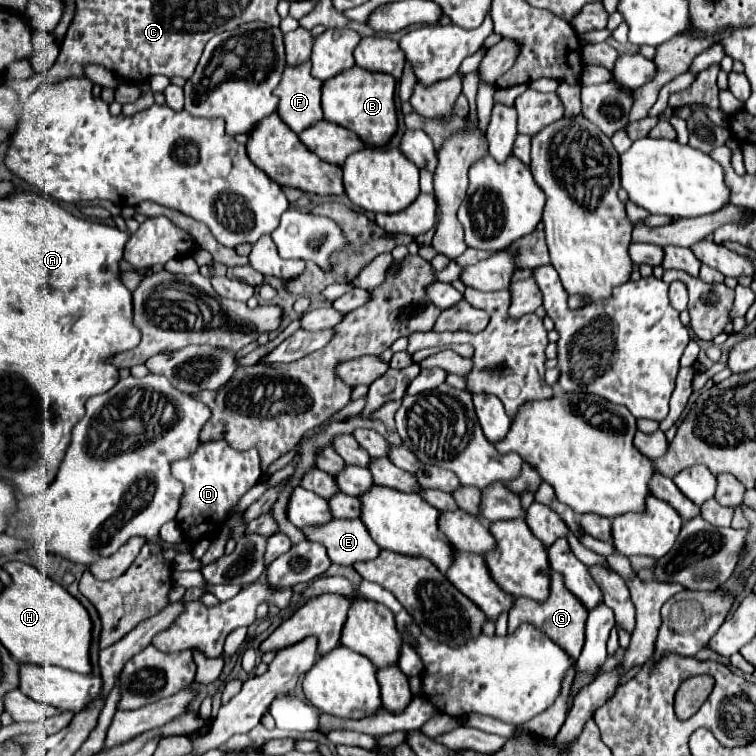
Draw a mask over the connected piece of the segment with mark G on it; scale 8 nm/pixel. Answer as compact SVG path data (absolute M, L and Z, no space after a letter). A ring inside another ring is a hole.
M551 571L551 595L545 603L533 603L531 599L517 599L513 609L509 611L509 633L513 633L521 623L531 623L541 633L545 633L549 639L553 639L567 655L571 655L573 661L577 661L583 643L585 643L585 619L587 611L581 607L579 599L573 599L569 591L565 591L565 583L557 571Z

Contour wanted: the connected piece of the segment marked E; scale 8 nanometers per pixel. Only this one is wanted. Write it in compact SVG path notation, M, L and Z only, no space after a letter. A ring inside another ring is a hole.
M333 519L327 525L305 527L303 531L305 531L305 537L309 541L317 541L317 543L325 545L329 559L333 563L337 563L337 565L355 565L355 563L361 563L361 561L371 561L371 559L375 559L381 553L381 547L377 547L377 543L371 539L369 531L361 523L361 519L355 519L355 521Z

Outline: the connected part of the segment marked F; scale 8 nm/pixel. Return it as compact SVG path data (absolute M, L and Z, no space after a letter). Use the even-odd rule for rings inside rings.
M311 63L287 67L275 95L279 97L277 113L283 123L297 135L323 119L321 81L311 77Z

